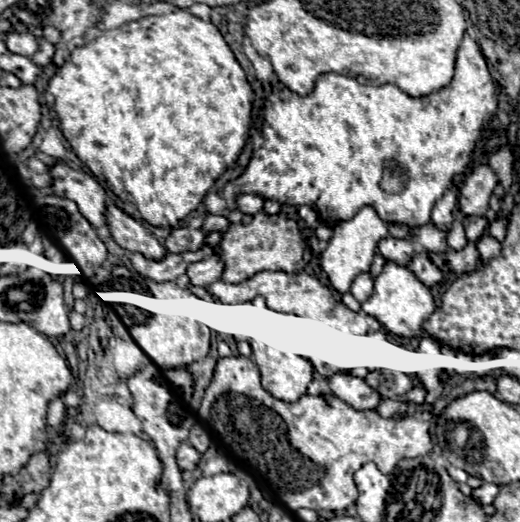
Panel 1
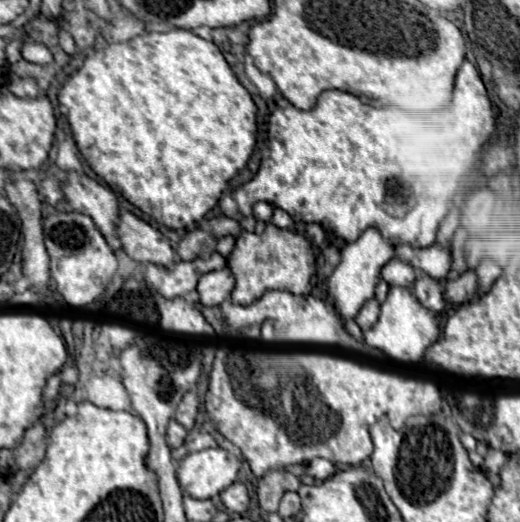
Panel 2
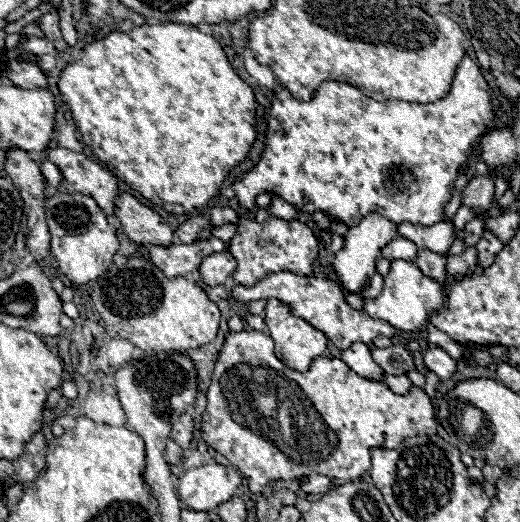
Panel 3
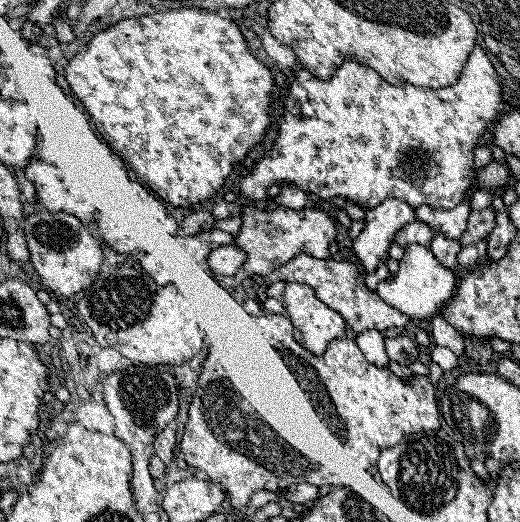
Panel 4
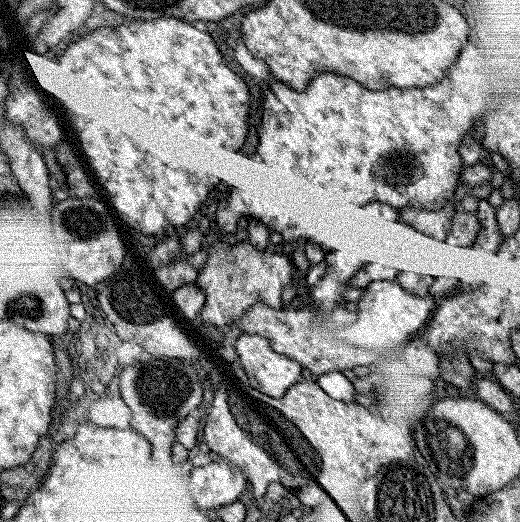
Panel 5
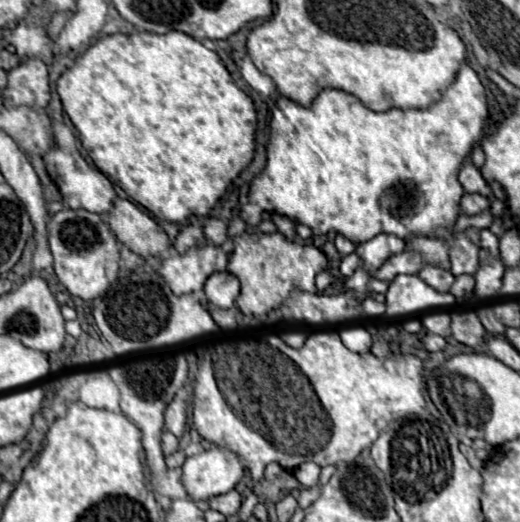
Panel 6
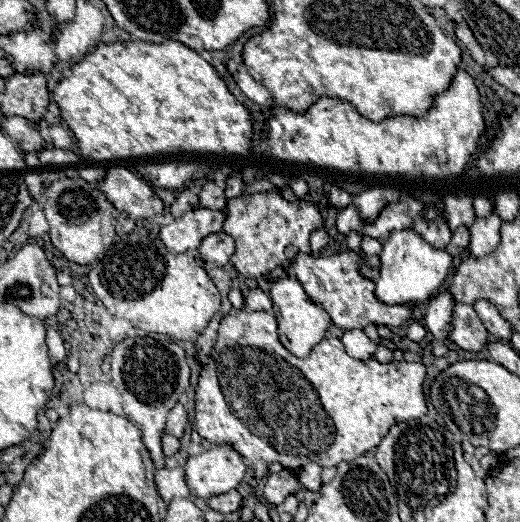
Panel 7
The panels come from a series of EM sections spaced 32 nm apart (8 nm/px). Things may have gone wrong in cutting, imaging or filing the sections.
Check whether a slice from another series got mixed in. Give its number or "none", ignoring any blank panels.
none

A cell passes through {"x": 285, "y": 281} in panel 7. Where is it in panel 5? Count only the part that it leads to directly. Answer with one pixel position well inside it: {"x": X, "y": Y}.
{"x": 271, "y": 374}

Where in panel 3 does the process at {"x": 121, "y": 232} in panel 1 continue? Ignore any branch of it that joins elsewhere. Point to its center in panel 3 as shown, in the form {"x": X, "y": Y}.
{"x": 140, "y": 223}

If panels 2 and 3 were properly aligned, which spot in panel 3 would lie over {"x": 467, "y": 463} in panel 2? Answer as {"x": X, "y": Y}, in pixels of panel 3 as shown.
{"x": 465, "y": 478}

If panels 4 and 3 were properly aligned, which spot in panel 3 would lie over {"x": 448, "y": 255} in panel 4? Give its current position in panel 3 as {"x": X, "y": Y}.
{"x": 436, "y": 266}

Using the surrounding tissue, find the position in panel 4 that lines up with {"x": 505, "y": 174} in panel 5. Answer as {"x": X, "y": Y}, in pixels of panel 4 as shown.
{"x": 518, "y": 173}

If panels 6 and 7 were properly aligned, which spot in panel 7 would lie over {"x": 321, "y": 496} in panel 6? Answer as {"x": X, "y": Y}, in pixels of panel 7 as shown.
{"x": 323, "y": 496}

